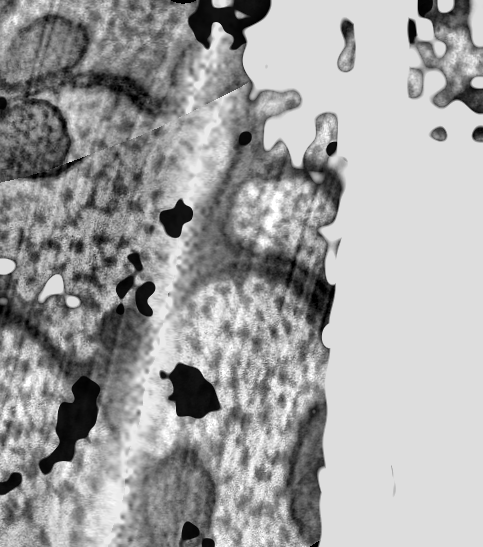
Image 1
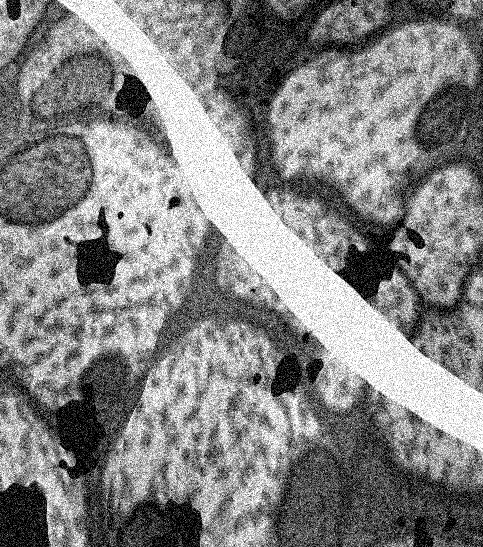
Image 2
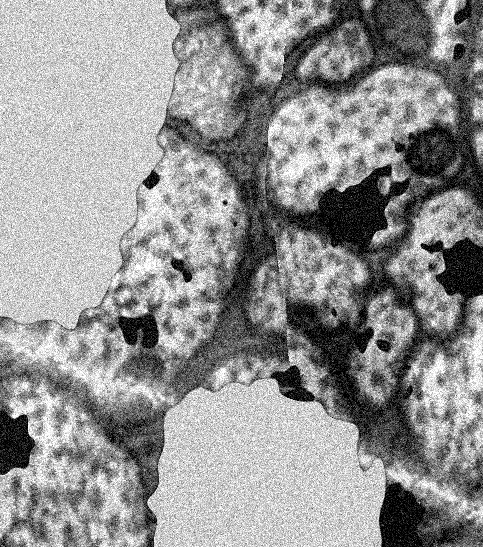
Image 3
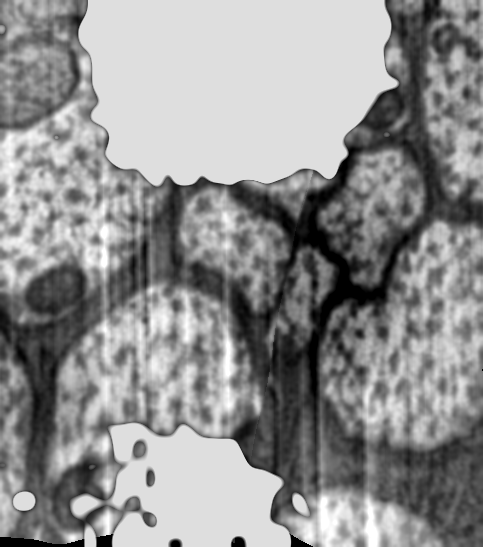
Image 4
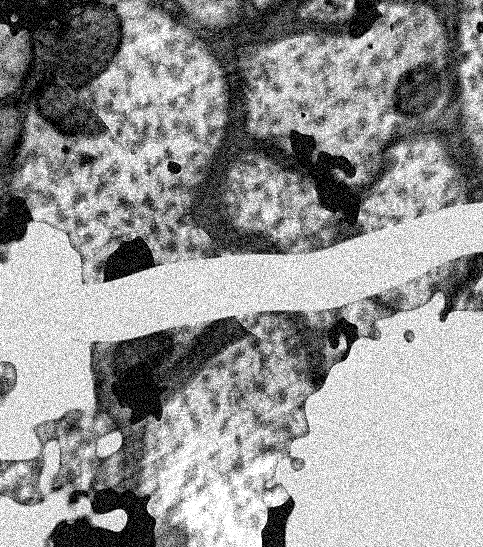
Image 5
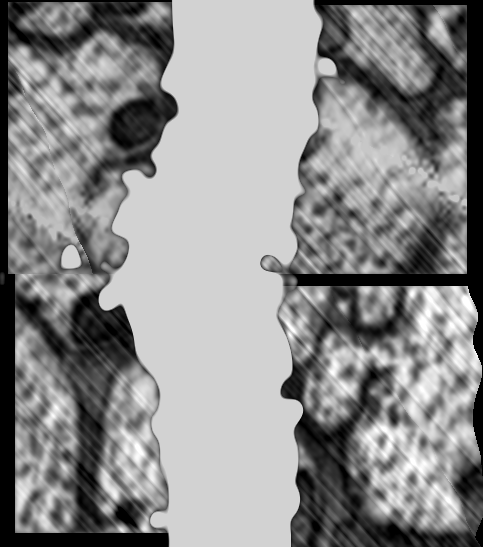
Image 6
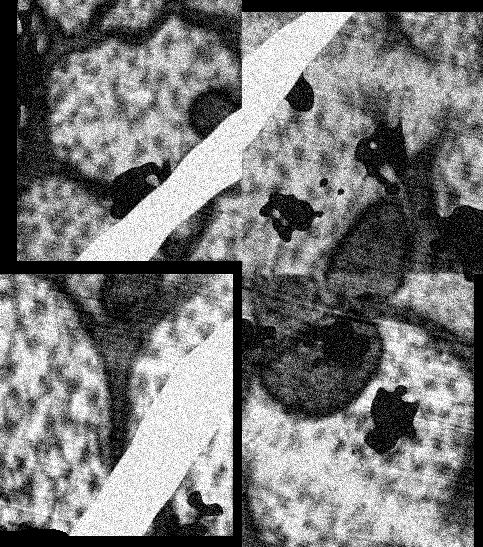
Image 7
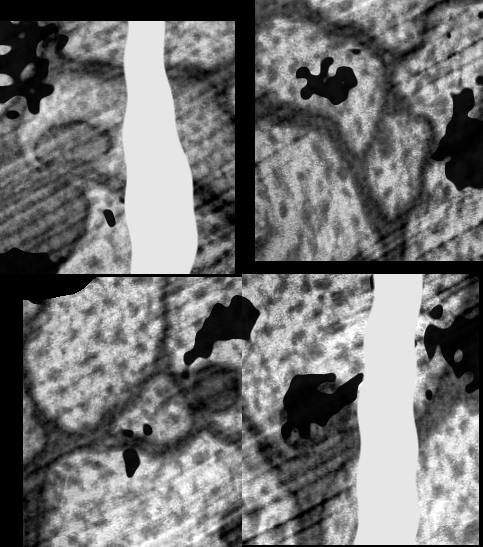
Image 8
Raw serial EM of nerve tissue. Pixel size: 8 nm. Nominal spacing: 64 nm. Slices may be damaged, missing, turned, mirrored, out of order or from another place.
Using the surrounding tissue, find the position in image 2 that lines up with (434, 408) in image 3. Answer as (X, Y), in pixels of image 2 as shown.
(398, 420)

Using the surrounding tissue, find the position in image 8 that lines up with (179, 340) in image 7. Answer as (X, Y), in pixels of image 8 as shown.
(435, 469)

